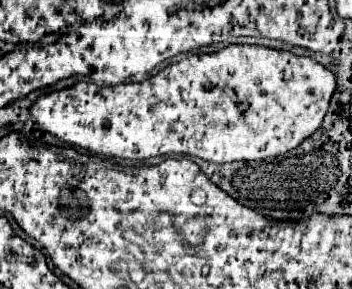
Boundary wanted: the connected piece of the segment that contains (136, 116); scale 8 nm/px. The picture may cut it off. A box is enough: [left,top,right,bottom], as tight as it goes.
[28,44,336,164]

